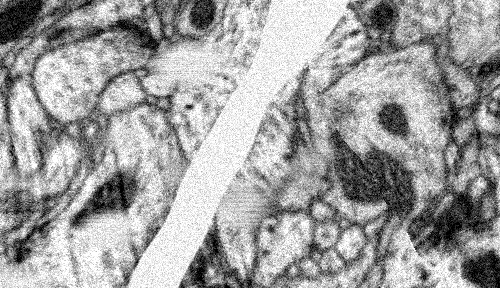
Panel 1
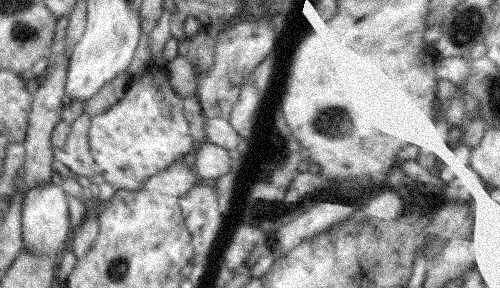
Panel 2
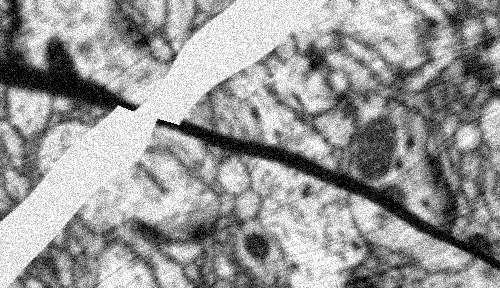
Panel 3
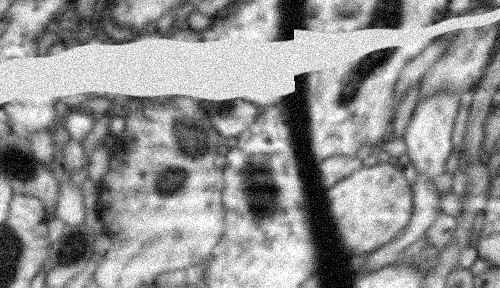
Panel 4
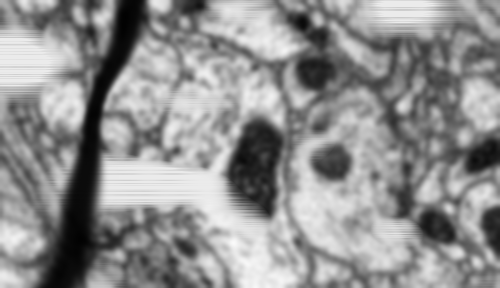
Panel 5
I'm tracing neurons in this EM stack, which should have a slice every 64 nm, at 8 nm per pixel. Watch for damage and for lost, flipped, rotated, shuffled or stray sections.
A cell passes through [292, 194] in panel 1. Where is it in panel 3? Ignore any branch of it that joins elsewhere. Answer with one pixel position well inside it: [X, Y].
[338, 127]

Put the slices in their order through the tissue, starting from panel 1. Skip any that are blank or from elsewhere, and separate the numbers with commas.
1, 3, 4, 5, 2

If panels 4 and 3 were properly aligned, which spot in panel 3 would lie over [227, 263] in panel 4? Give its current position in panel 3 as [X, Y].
[344, 238]

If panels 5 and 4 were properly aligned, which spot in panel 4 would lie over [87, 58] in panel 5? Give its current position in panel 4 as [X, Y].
[438, 55]

